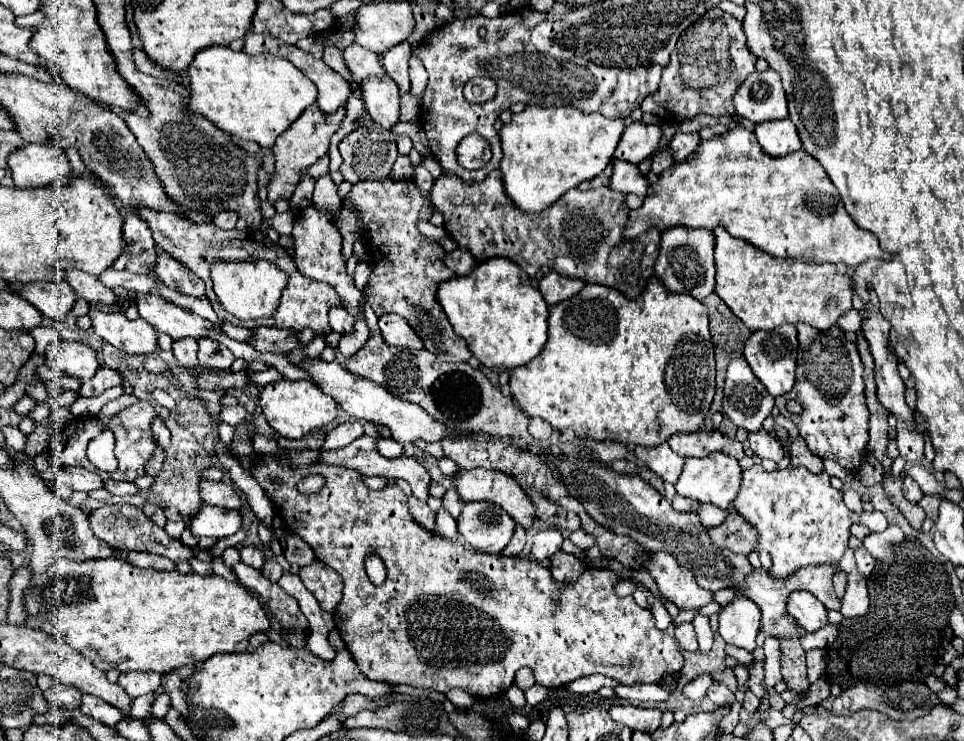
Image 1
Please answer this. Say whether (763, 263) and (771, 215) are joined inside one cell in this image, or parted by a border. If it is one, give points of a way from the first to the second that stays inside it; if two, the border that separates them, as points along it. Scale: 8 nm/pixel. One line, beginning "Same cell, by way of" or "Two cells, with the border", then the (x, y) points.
Two cells, with the border (729, 232), (731, 236), (750, 242), (755, 248), (759, 248), (759, 250), (763, 250), (763, 252), (771, 256), (795, 259), (804, 263)

